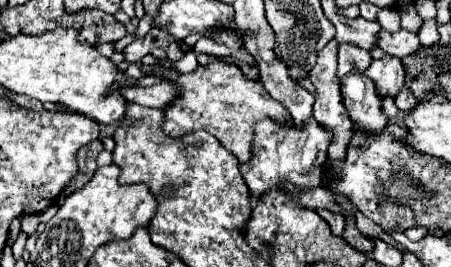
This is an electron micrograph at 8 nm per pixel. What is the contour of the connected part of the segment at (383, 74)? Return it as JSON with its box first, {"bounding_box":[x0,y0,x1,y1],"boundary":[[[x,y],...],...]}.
{"bounding_box":[366,55,404,99],"boundary":[[[384,55],[382,59],[374,59],[370,67],[366,69],[366,75],[376,83],[376,89],[380,97],[384,99],[386,95],[396,97],[396,93],[404,85],[404,67],[398,57]]]}

